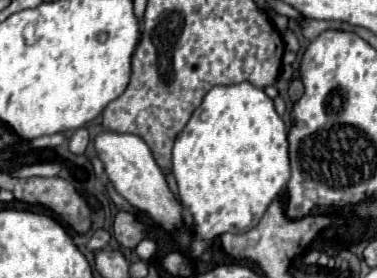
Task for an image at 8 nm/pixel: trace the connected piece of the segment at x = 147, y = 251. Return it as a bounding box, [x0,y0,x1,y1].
[135,239,157,259]

